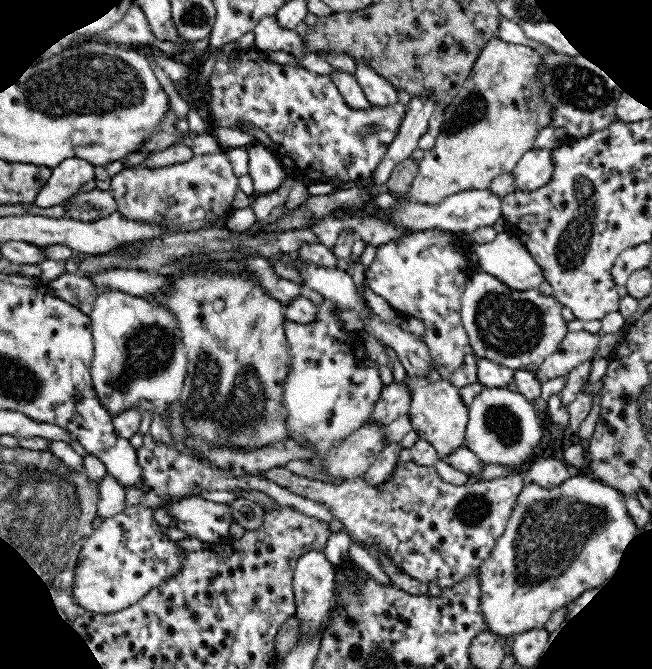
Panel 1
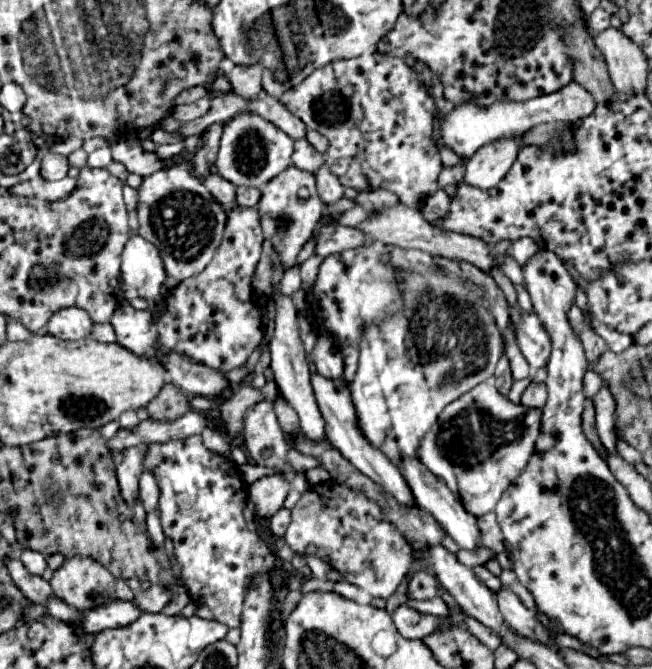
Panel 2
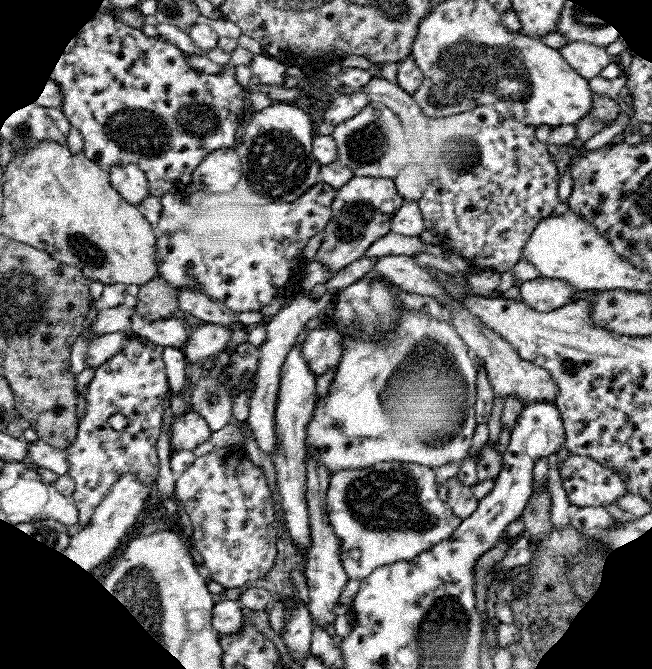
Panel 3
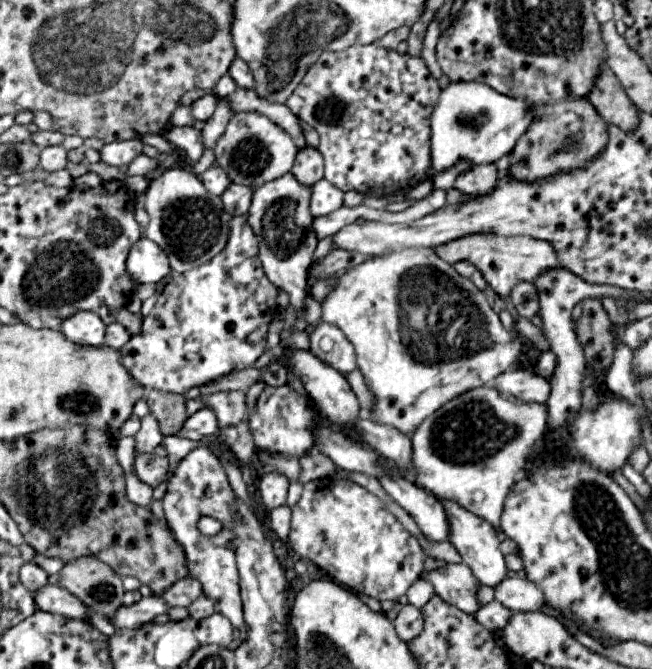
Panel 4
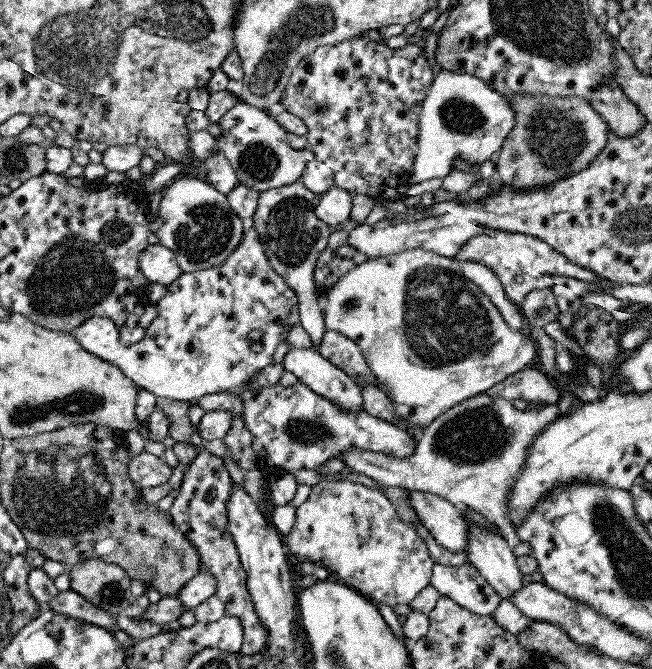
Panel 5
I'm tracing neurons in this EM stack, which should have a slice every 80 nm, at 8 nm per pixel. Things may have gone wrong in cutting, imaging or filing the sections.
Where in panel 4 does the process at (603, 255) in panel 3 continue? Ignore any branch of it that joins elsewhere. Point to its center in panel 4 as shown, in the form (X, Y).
(470, 123)

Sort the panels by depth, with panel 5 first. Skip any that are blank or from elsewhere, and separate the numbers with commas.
5, 4, 3, 2, 1

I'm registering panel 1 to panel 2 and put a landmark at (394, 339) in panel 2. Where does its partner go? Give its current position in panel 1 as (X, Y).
(272, 376)

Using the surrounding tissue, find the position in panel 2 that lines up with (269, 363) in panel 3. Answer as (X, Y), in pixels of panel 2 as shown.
(296, 391)

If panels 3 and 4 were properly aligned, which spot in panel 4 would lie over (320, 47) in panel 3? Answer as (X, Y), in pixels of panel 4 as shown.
(154, 104)

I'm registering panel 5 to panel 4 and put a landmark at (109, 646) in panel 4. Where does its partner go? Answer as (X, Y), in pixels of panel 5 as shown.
(117, 649)

